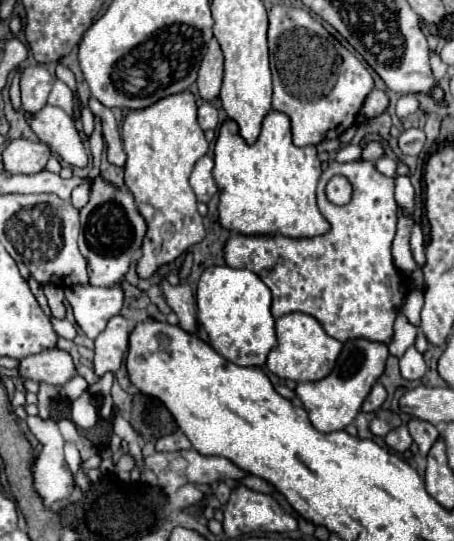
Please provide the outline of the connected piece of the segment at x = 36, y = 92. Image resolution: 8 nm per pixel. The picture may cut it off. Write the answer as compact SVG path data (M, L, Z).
M45 66L25 68L21 74L21 100L23 100L23 112L37 114L45 104L47 96L53 88L53 76L47 72Z

